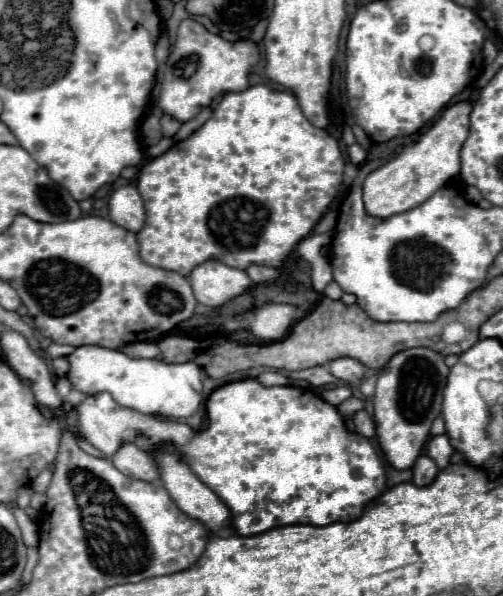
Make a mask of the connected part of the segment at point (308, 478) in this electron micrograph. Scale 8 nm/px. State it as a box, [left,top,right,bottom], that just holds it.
[74,380,386,536]

